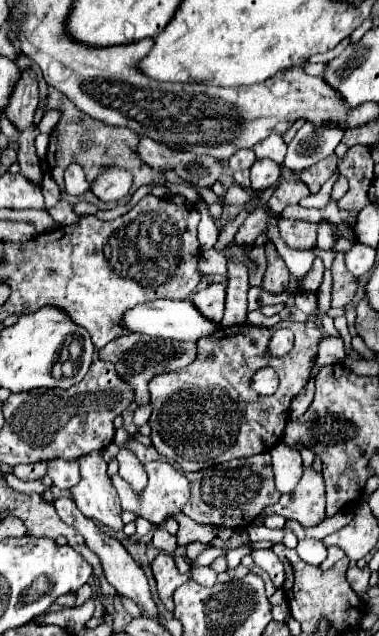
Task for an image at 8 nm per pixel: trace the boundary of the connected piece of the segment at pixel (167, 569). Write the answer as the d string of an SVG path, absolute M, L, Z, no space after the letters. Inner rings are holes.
M165 553L155 557L155 561L151 563L151 569L153 569L153 577L157 581L157 593L159 593L161 603L167 607L167 611L173 611L173 599L171 599L173 591L179 585L183 585L191 575L179 573L175 567L175 561Z

